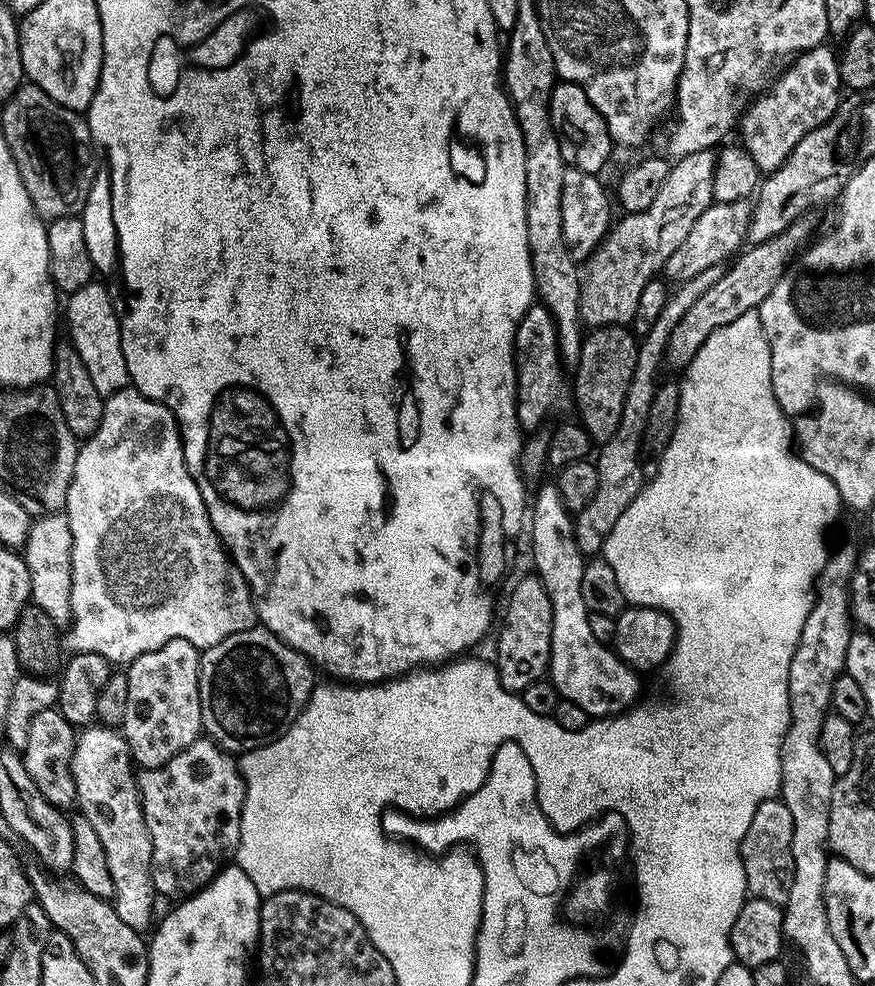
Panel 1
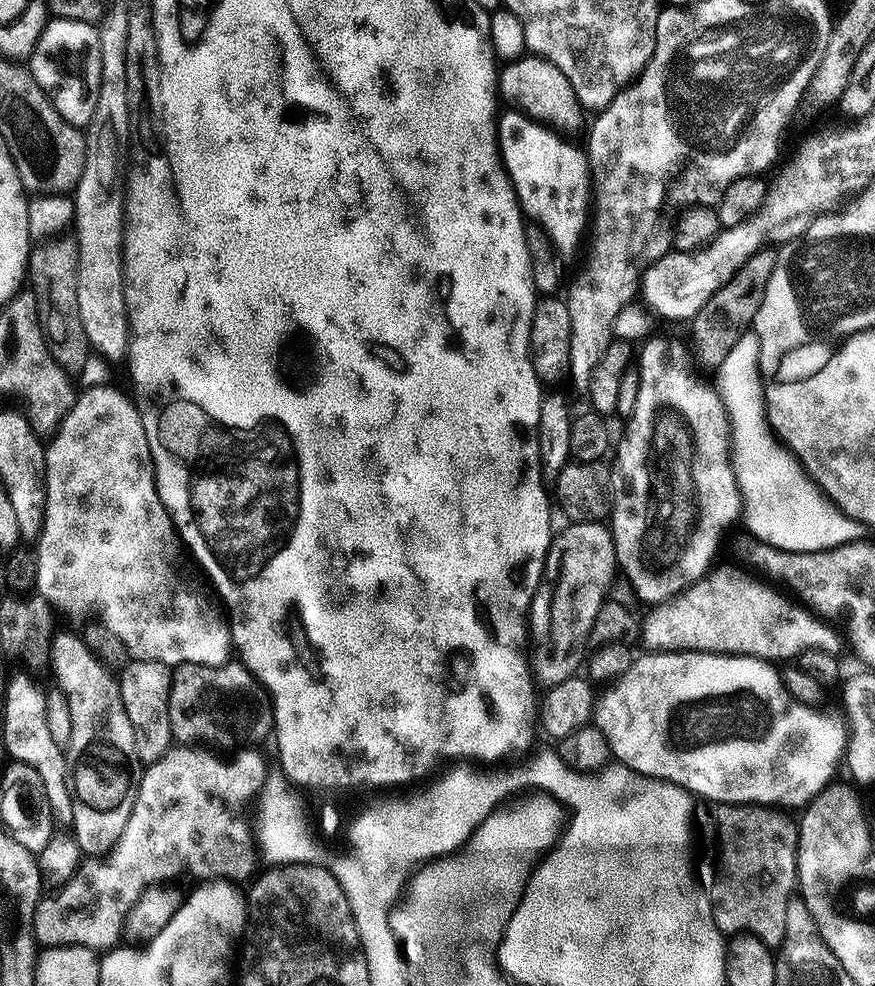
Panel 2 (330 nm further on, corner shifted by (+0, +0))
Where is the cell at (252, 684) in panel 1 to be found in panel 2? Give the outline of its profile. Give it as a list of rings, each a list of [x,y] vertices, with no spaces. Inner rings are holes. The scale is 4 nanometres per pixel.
[[[239,662],[217,668],[204,668],[201,664],[175,665],[168,709],[172,739],[184,746],[207,742],[235,749],[256,742],[252,740],[264,740],[267,736],[269,739],[274,728],[269,701],[262,695],[251,672]]]

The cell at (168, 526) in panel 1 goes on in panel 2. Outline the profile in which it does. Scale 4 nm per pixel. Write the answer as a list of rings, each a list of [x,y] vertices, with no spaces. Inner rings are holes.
[[[101,386],[93,388],[84,388],[83,391],[77,395],[76,400],[72,403],[72,409],[66,413],[64,419],[60,421],[60,427],[55,429],[52,441],[47,441],[44,450],[44,522],[40,526],[40,538],[38,541],[38,547],[40,549],[35,549],[34,555],[36,558],[36,586],[35,591],[39,595],[43,596],[49,604],[52,605],[53,609],[65,612],[68,616],[92,616],[97,612],[100,615],[101,620],[104,622],[105,626],[109,629],[107,630],[111,635],[118,637],[121,642],[126,646],[129,657],[135,658],[137,660],[153,660],[154,662],[162,662],[169,666],[175,666],[178,664],[201,664],[204,668],[217,668],[223,664],[229,663],[230,657],[228,655],[233,655],[234,649],[232,646],[232,630],[229,621],[226,619],[225,613],[222,611],[221,605],[218,603],[217,597],[213,595],[210,591],[209,585],[205,583],[203,579],[195,571],[194,573],[188,569],[189,561],[186,559],[185,549],[182,547],[182,541],[176,534],[176,528],[172,524],[172,519],[170,514],[166,510],[166,506],[162,502],[162,498],[158,494],[156,489],[156,471],[152,465],[152,455],[150,454],[150,446],[146,442],[146,430],[142,426],[142,418],[140,417],[140,409],[136,407],[135,403],[131,399],[128,400],[120,392],[115,392],[111,386]]]

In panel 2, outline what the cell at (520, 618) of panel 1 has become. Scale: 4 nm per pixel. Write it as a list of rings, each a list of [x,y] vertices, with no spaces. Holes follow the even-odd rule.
[[[572,522],[560,533],[551,537],[548,556],[542,561],[540,582],[532,594],[532,606],[528,609],[526,621],[530,633],[530,667],[532,675],[541,689],[547,690],[566,682],[566,678],[577,675],[586,660],[584,647],[589,647],[594,617],[609,599],[613,591],[612,579],[618,576],[616,547],[612,533],[600,522]]]

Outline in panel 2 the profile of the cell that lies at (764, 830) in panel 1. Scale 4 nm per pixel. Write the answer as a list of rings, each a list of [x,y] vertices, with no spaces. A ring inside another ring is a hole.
[[[721,804],[715,809],[716,812],[716,840],[720,843],[720,857],[716,860],[716,877],[712,880],[712,889],[707,889],[706,895],[712,906],[712,920],[716,924],[716,929],[721,934],[747,934],[758,937],[764,947],[769,950],[779,949],[784,935],[786,934],[786,910],[788,904],[793,900],[797,891],[796,882],[796,833],[797,825],[787,820],[783,811],[772,806],[757,806],[754,804]]]

